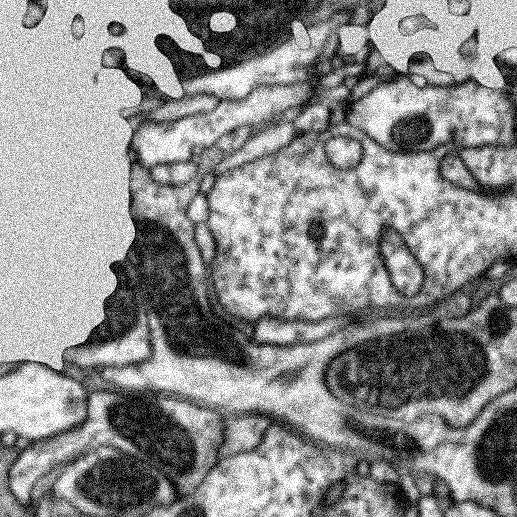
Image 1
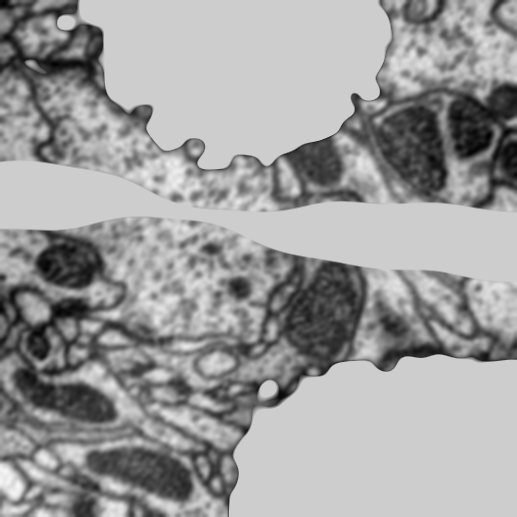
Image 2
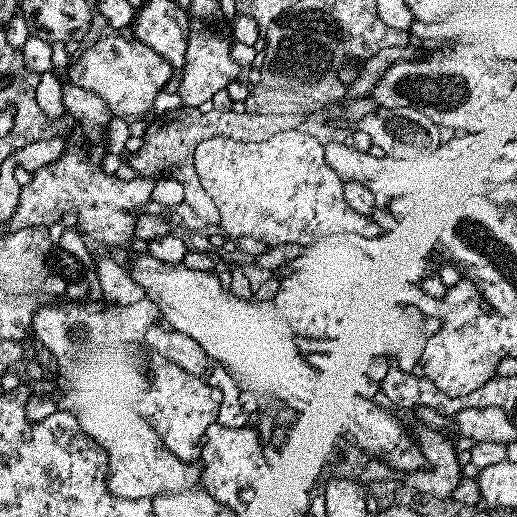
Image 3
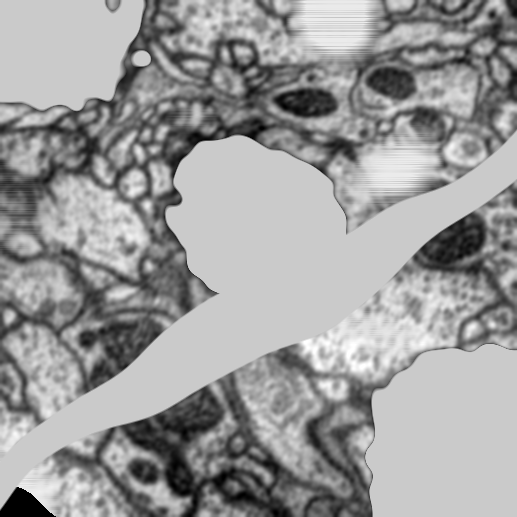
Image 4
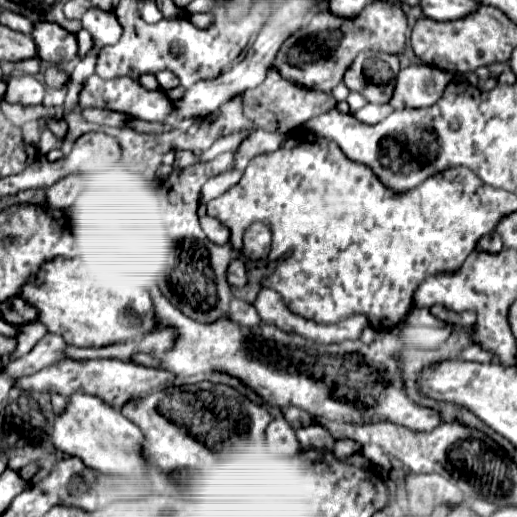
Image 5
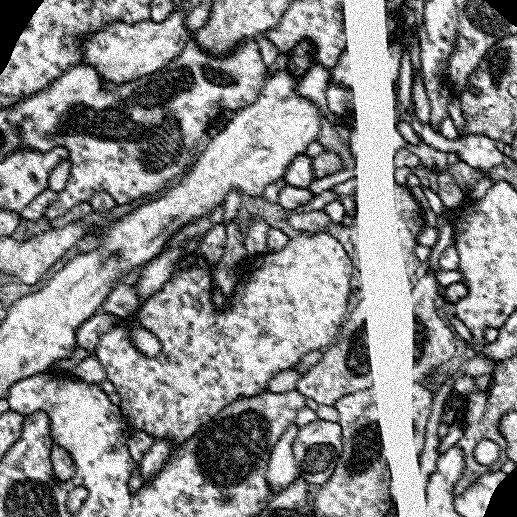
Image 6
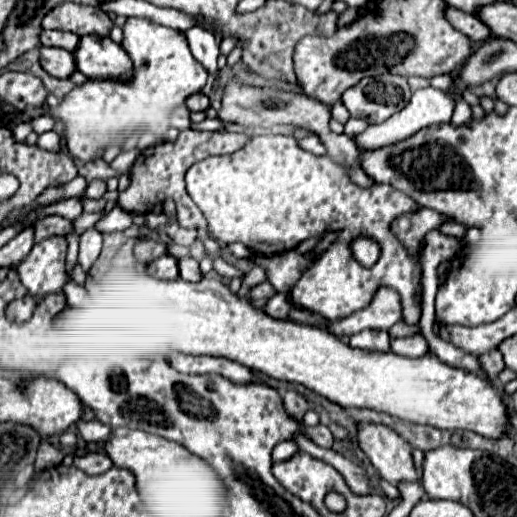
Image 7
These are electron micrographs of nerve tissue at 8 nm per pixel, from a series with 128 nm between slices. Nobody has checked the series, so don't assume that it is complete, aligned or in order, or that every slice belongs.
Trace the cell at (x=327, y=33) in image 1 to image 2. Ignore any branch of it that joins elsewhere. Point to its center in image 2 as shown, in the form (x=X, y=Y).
(x=76, y=354)

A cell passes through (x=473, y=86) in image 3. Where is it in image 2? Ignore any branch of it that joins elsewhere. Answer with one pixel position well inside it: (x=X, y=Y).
(x=86, y=394)

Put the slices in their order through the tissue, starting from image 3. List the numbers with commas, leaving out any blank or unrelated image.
3, 7, 6, 4, 5, 2, 1

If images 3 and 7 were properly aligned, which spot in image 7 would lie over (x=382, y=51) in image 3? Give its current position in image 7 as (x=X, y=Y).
(x=336, y=30)

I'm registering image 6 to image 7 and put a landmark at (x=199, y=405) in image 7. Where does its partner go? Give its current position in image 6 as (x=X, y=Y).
(x=155, y=129)

